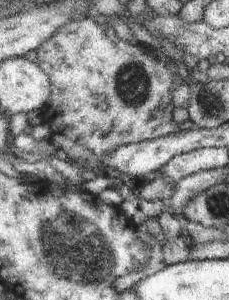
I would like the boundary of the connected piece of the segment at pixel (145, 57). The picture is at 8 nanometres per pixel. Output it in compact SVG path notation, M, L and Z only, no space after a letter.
M95 18L73 20L72 22L62 26L50 40L44 42L42 46L36 51L37 58L36 62L40 65L40 68L44 72L48 73L51 79L52 92L51 97L48 99L48 106L44 106L44 120L48 120L51 126L51 141L60 149L68 154L68 158L80 162L80 164L86 164L89 169L96 171L98 174L117 175L117 171L112 171L104 164L104 160L120 146L126 146L126 144L134 144L136 142L142 142L146 140L154 140L154 138L160 138L162 136L168 136L168 134L176 134L181 132L178 123L174 122L174 98L172 98L172 92L176 86L180 84L190 84L191 81L186 81L180 72L178 72L178 60L168 54L164 48L158 48L153 50L146 48L141 43L132 44L132 42L124 42L116 32L110 27L109 24L102 24Z

